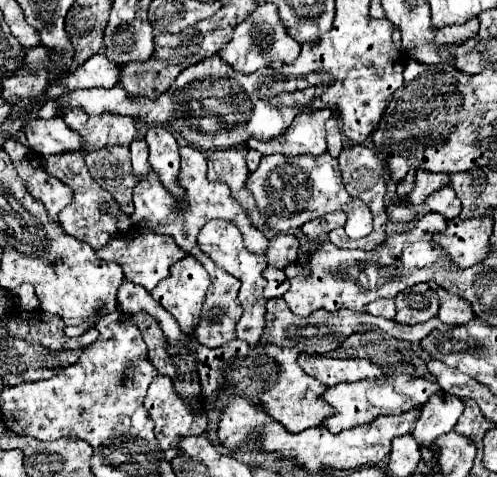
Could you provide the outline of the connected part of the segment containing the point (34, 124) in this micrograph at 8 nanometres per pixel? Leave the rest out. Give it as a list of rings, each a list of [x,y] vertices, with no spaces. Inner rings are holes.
[[[62,117],[32,119],[28,121],[24,133],[30,149],[38,155],[76,153],[84,147],[84,139],[74,129],[70,129]]]

